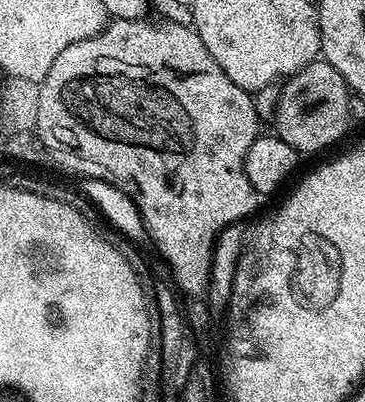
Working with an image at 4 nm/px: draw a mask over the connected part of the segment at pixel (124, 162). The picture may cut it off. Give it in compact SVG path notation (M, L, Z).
M114 19L96 36L64 47L64 51L56 55L56 63L52 63L48 75L38 85L39 97L34 129L37 140L42 141L43 147L51 154L57 155L63 150L70 151L75 155L75 162L86 167L95 165L98 168L96 173L99 178L105 178L120 191L126 192L139 209L149 239L151 237L154 240L159 255L170 264L170 273L175 281L173 284L186 293L202 295L210 288L210 268L218 234L225 231L229 225L239 224L243 220L241 217L248 216L260 201L260 194L254 190L252 183L248 183L248 175L244 171L244 159L248 153L248 147L252 147L252 143L260 135L258 106L255 98L247 90L236 87L236 83L232 83L232 79L228 79L228 75L220 71L216 59L208 55L208 47L204 47L204 39L200 39L200 35L189 24L177 25L174 21L148 20Z

